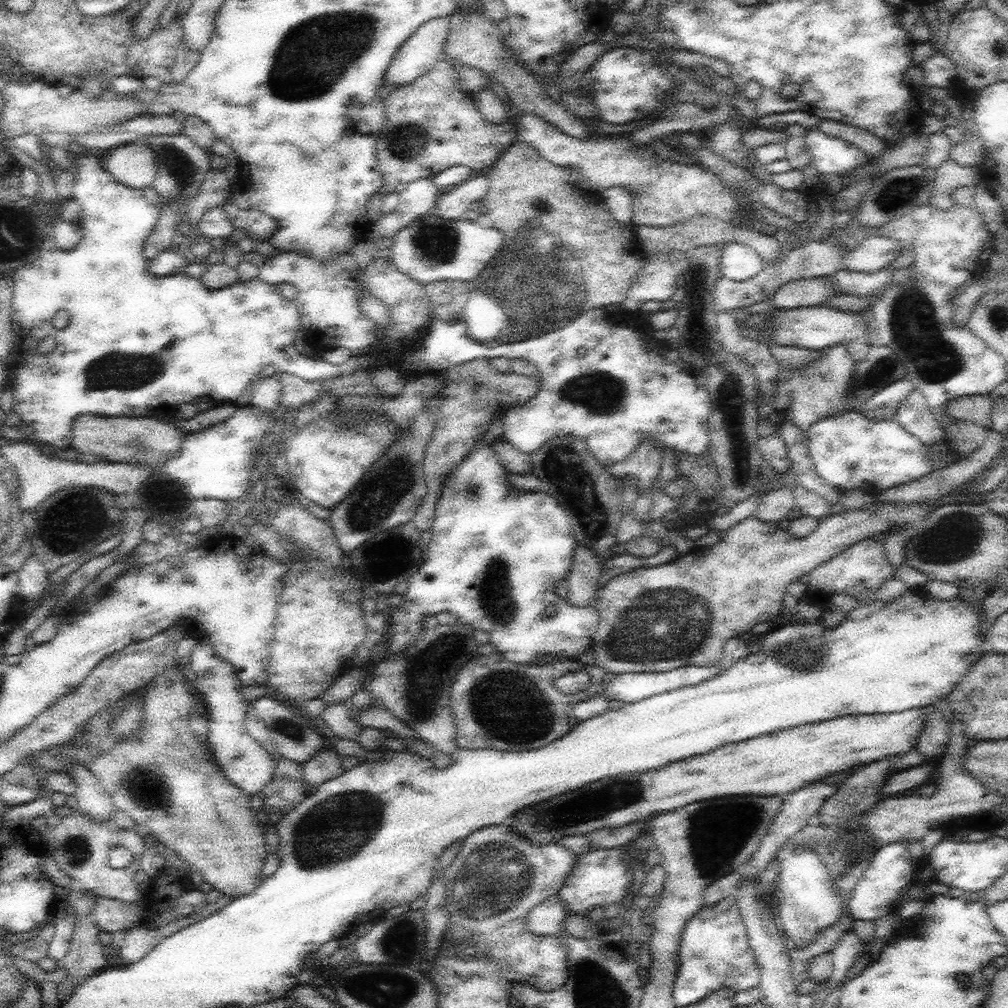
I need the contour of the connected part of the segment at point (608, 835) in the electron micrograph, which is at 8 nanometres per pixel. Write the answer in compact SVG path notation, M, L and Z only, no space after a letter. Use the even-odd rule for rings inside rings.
M634 821L619 827L606 827L588 833L593 848L614 848L628 844L633 838L638 838L646 831L649 832L650 823L647 821Z

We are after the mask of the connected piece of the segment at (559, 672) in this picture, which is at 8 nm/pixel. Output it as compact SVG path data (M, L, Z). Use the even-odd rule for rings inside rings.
M482 641L478 646L478 652L466 666L460 670L460 674L454 677L454 686L451 690L452 712L457 726L456 744L462 749L480 750L480 748L496 748L496 750L538 750L550 742L557 741L559 738L566 736L578 723L575 716L574 707L578 702L586 701L602 692L601 684L603 682L606 670L594 665L591 661L584 659L558 660L554 666L538 666L537 664L516 665L506 661L494 645ZM584 670L591 674L588 689L582 690L576 694L564 694L558 691L554 682L566 674Z

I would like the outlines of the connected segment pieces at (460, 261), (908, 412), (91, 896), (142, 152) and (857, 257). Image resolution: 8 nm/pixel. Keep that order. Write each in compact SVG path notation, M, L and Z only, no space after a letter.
M433 211L427 215L428 218L418 217L399 230L396 241L389 248L390 260L396 268L424 285L442 280L474 280L504 244L503 232L489 226L480 217L475 219L470 215L458 221L448 221Z
M914 389L896 411L894 419L925 446L943 439L944 426L936 420L923 392Z
M67 891L66 899L76 909L76 924L75 931L69 946L69 951L66 953L61 965L67 970L67 976L57 986L57 997L60 1003L66 1002L75 993L75 988L84 982L87 978L96 975L101 970L108 967L107 953L105 946L100 942L100 927L97 925L94 915L95 902L97 895L101 891Z
M143 140L130 142L111 150L106 168L116 181L132 189L152 187L156 181L156 158Z
M874 233L866 237L854 250L840 259L842 265L852 272L878 272L891 265L902 252L903 244L895 238L881 237Z

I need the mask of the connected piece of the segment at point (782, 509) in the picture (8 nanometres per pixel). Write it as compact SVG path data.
M784 485L782 488L769 491L760 499L756 516L764 522L775 525L786 519L788 512L795 507L794 489L791 485Z

